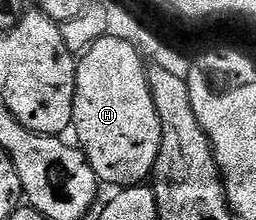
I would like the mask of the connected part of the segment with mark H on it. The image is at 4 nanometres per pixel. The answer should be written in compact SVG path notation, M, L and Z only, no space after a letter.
M105 34L92 43L77 59L76 92L74 93L74 125L77 145L86 155L86 163L96 172L99 183L106 182L113 188L125 188L145 183L154 173L156 156L160 156L160 116L150 91L147 63L138 47L126 40Z

